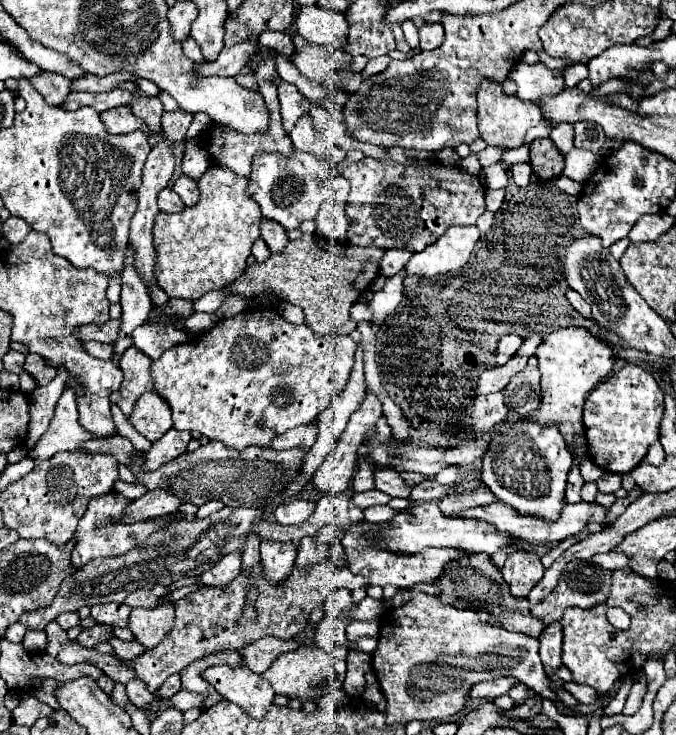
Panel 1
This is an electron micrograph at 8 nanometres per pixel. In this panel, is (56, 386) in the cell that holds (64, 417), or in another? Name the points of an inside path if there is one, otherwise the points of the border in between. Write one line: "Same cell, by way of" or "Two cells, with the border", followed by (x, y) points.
Two cells, with the border (29, 453), (36, 447), (40, 437), (48, 431), (50, 421), (54, 418), (58, 401), (66, 389)

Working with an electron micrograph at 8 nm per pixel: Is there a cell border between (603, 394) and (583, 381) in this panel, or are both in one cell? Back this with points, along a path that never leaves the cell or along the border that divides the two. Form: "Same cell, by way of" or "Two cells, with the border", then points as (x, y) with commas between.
Two cells, with the border (585, 434), (583, 422), (584, 401), (588, 398), (591, 390), (594, 390), (606, 379), (609, 379), (614, 372)

